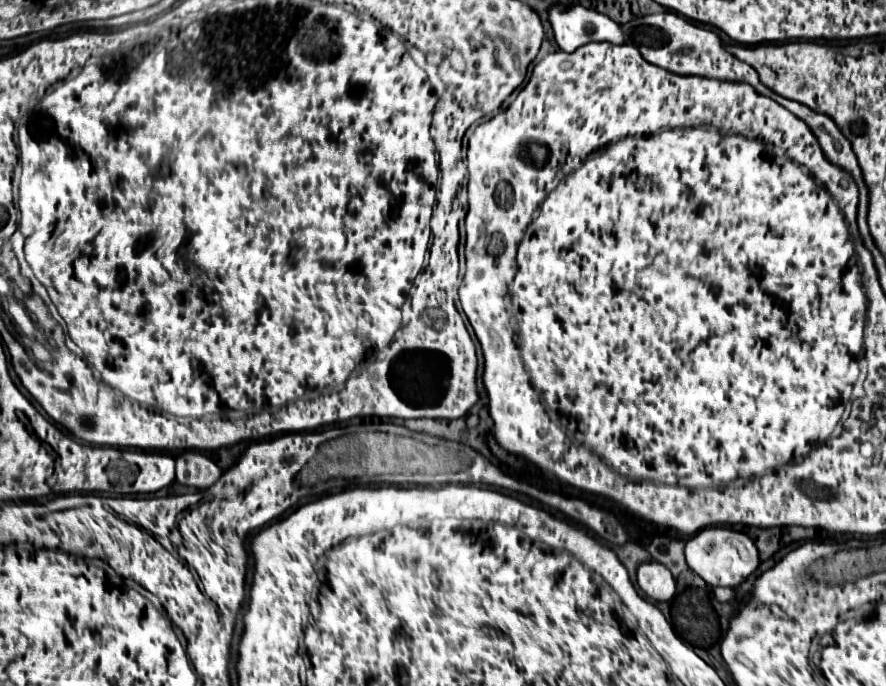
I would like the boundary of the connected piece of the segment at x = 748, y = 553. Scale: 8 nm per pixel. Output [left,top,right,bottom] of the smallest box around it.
[686,526,760,588]

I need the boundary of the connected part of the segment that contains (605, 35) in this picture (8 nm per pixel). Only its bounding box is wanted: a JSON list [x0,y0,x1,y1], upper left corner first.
[550,6,624,52]

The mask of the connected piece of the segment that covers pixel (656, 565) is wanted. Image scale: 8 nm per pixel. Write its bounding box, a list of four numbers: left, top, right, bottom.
[636,562,676,602]

